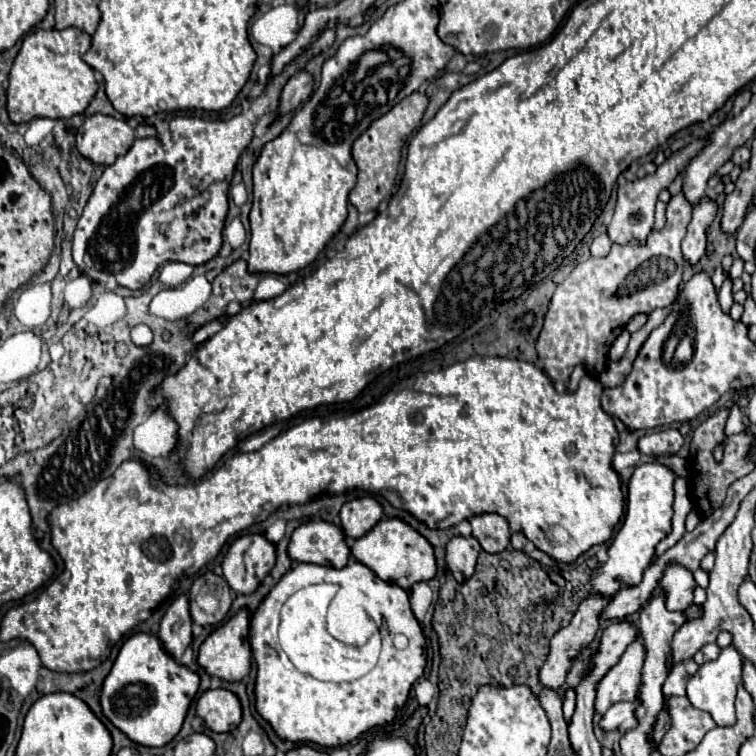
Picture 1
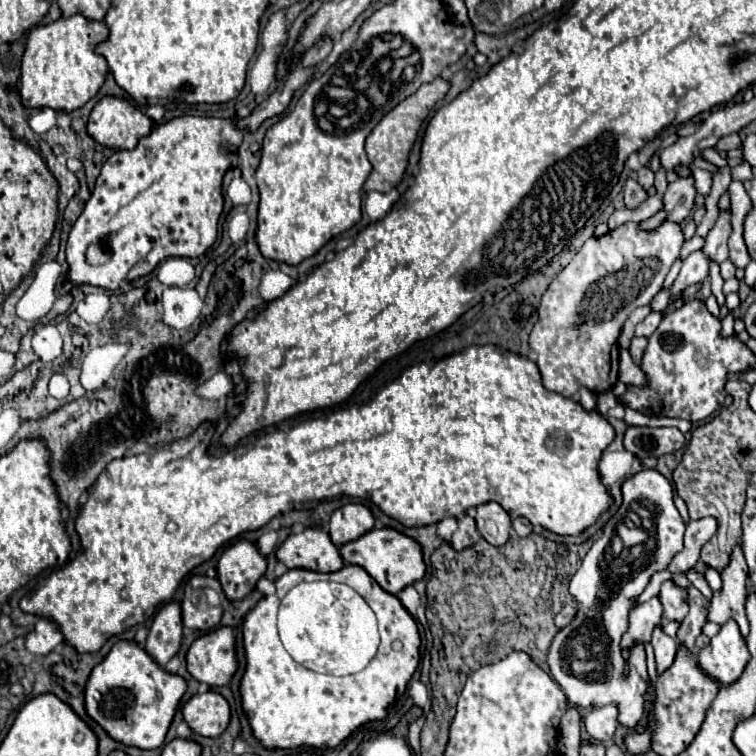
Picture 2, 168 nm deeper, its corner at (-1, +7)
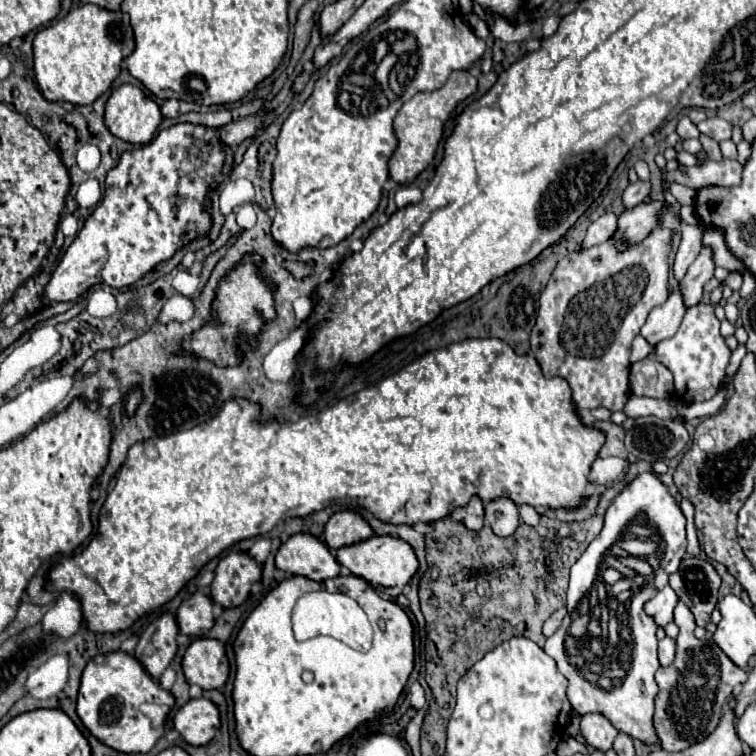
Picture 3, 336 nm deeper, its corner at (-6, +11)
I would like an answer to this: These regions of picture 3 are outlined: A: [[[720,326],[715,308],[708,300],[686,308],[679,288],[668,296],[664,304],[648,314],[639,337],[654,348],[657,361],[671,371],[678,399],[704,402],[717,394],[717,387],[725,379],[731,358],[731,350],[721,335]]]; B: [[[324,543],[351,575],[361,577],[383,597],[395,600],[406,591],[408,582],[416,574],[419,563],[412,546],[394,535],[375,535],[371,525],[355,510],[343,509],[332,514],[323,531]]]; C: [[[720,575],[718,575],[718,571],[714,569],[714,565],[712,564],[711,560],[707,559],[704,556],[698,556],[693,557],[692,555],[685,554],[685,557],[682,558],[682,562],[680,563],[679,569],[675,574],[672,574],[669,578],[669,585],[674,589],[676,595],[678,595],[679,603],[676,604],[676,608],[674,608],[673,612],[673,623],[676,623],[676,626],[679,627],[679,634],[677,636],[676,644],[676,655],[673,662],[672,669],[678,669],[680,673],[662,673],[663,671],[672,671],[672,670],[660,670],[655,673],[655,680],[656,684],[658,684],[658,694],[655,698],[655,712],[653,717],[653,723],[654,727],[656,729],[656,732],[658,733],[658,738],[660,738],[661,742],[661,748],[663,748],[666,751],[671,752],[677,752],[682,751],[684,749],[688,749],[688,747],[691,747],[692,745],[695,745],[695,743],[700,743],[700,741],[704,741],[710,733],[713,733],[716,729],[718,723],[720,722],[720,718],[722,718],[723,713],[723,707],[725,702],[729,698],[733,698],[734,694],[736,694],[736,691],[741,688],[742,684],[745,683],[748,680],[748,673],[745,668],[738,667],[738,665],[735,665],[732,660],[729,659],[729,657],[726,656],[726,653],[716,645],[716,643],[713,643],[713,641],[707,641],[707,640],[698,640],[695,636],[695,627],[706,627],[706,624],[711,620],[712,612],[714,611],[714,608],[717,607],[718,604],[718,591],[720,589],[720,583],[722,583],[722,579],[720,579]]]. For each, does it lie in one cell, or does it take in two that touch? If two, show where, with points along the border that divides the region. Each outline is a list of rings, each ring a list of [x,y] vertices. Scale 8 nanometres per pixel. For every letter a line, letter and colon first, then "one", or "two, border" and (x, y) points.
A: two, border (687, 308), (675, 332), (671, 336), (664, 338), (654, 348)
B: two, border (374, 534), (353, 544), (340, 546), (333, 552)
C: two, border (679, 600), (684, 603), (697, 625)

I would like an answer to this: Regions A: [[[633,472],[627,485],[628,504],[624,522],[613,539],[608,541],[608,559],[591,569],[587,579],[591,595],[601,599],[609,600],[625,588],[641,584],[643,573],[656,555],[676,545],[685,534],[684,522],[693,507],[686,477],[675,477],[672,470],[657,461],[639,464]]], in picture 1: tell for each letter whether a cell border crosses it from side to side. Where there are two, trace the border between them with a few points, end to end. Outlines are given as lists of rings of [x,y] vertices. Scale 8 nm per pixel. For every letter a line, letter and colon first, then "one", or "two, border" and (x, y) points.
A: two, border (675, 477), (672, 485), (671, 532), (656, 546), (657, 554)

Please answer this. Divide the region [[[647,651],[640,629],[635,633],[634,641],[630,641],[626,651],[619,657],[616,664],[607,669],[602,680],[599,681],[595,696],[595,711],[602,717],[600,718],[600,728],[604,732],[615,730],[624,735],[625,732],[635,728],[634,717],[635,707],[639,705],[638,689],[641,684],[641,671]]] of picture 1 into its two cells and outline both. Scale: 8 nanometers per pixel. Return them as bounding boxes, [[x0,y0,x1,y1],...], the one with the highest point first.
[[595,629,646,715],[600,697,639,735]]

